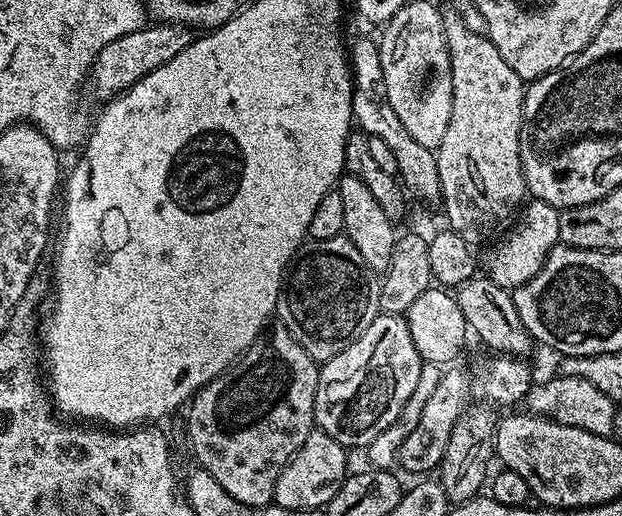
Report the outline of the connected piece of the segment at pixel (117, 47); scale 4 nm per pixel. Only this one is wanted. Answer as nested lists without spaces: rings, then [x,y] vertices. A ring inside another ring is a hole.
[[[155,22],[144,26],[109,42],[101,54],[97,54],[95,64],[89,73],[89,84],[95,87],[95,92],[102,98],[114,98],[126,88],[132,88],[145,74],[157,70],[157,66],[165,66],[169,58],[177,58],[185,46],[193,39],[190,27],[174,22]]]

